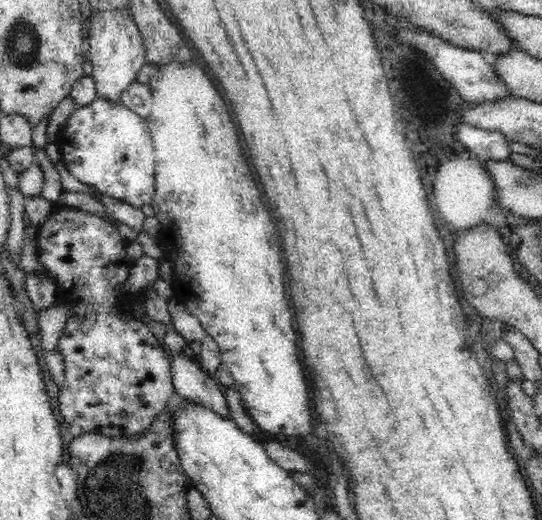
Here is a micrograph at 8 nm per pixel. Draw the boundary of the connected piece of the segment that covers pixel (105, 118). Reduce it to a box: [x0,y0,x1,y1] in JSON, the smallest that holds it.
[54,97,156,208]

